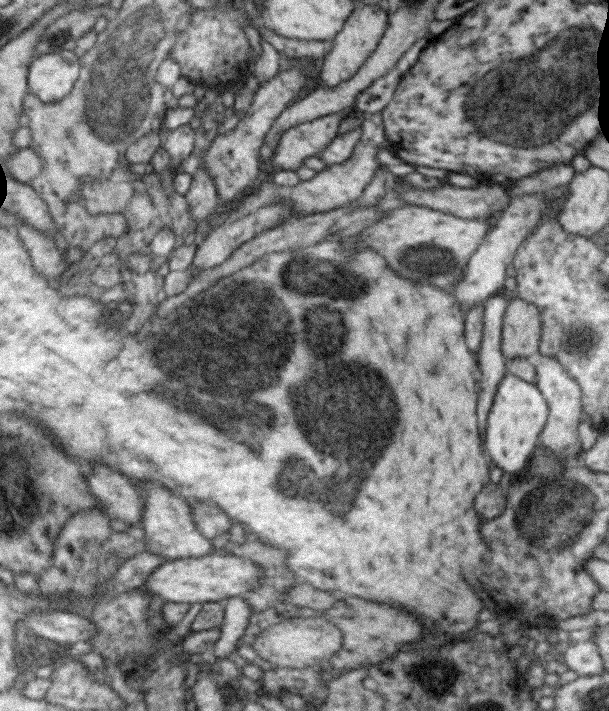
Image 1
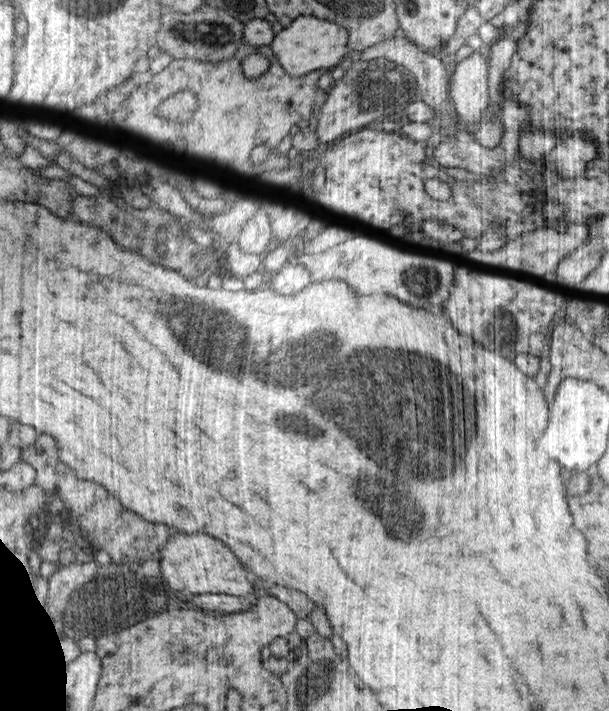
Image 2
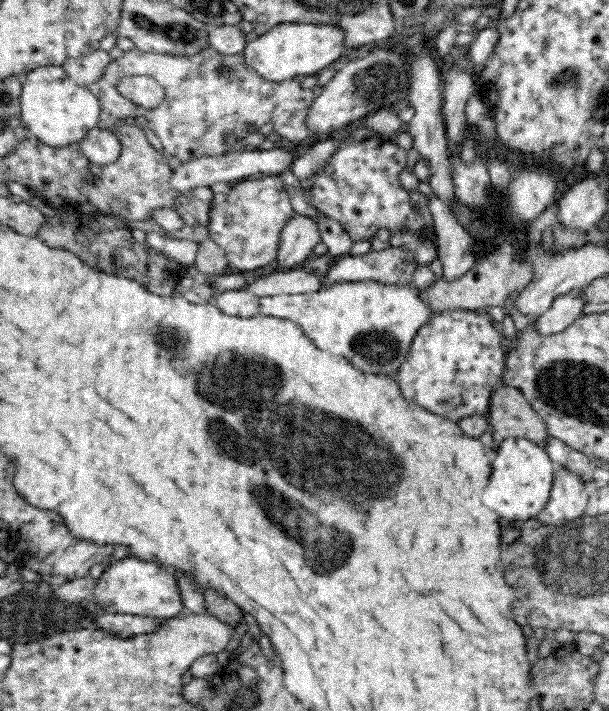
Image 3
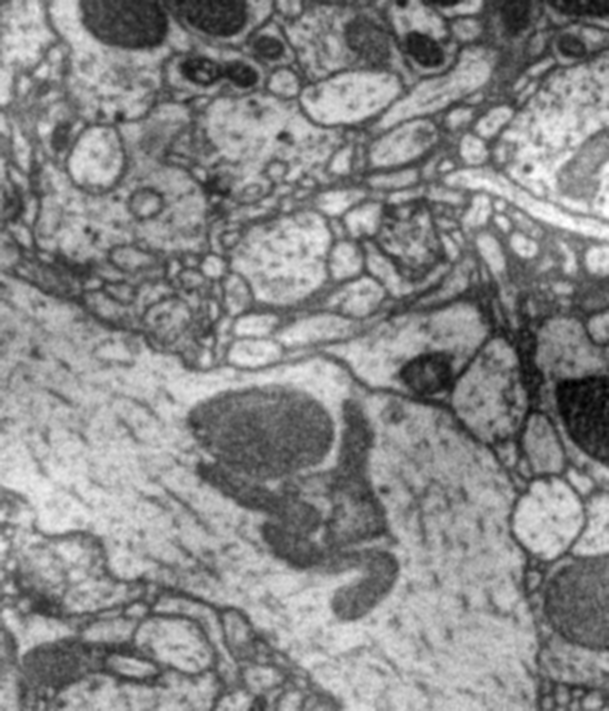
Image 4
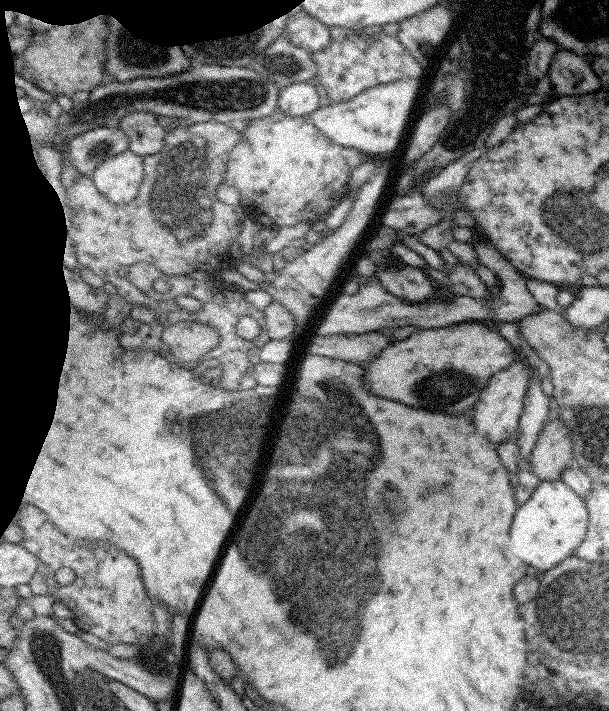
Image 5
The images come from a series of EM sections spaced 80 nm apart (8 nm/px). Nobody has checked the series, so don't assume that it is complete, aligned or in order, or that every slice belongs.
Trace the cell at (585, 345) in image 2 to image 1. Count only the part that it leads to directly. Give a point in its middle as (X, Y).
(521, 332)

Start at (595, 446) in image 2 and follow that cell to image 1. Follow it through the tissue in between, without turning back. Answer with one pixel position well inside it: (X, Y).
(519, 414)

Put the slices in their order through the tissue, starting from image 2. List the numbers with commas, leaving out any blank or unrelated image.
2, 3, 4, 5, 1

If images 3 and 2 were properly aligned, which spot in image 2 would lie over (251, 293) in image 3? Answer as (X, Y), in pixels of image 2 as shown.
(297, 262)

